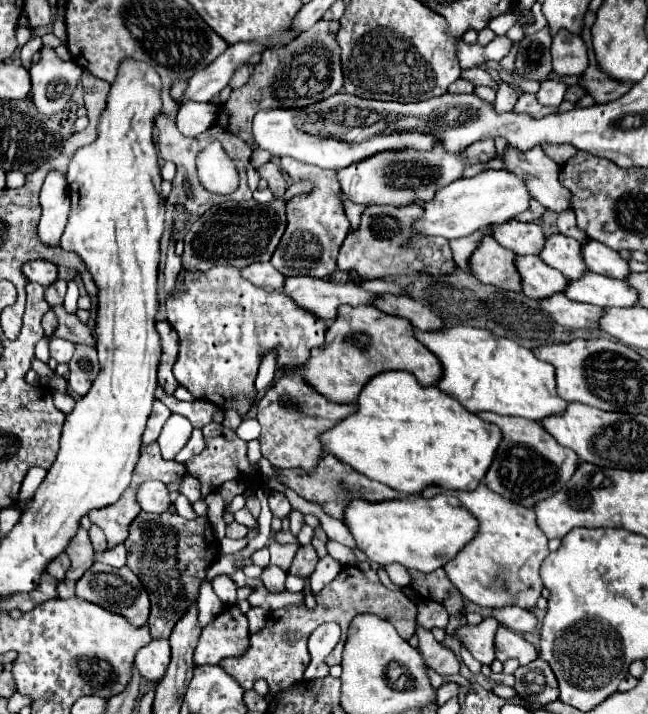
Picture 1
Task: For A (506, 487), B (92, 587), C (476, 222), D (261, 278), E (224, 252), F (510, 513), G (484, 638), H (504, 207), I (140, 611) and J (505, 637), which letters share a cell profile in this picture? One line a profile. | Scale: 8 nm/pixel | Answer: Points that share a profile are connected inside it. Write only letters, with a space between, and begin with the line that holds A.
A
B I
C H
D
E
F
G
J

